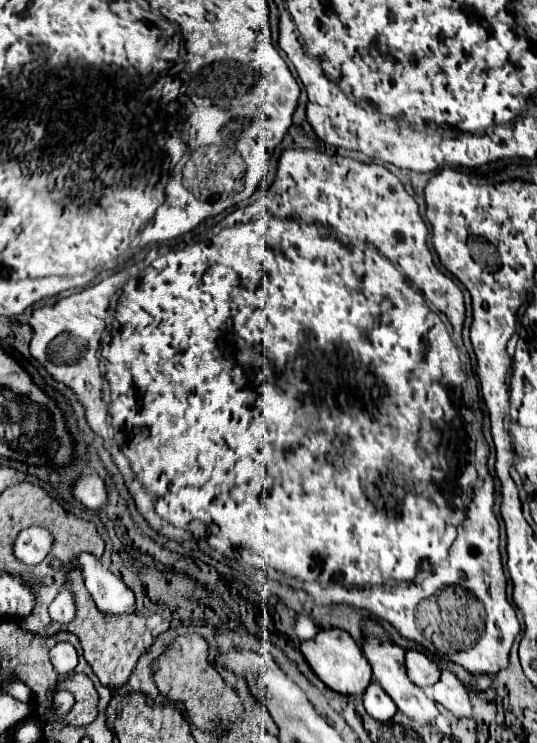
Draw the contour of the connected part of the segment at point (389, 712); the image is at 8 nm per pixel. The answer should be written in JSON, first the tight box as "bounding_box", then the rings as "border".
{"bounding_box":[363,683,399,721],"border":[[[371,683],[363,695],[363,703],[367,713],[377,719],[377,721],[387,721],[391,719],[399,709],[395,707],[393,699],[383,691],[383,687],[379,687],[379,683]]]}

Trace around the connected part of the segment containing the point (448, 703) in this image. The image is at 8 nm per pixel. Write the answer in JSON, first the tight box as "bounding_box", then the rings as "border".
{"bounding_box":[433,669,471,717],"border":[[[449,669],[441,671],[441,679],[433,685],[433,697],[439,705],[449,709],[453,715],[471,717],[471,699],[467,697],[467,687],[459,683],[457,675]]]}

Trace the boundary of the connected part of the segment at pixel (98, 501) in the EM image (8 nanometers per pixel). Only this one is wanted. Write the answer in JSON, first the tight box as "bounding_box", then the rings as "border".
{"bounding_box":[73,475,109,511],"border":[[[81,475],[79,481],[73,487],[75,499],[79,499],[85,507],[93,511],[101,511],[109,503],[109,493],[105,487],[105,481],[99,475]]]}

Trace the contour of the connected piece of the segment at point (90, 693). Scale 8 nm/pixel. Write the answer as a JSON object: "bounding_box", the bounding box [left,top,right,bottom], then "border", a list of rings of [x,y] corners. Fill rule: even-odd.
{"bounding_box":[57,675,97,727],"border":[[[69,675],[65,681],[57,685],[57,689],[69,691],[75,697],[72,710],[59,722],[81,727],[89,725],[97,717],[97,691],[91,687],[89,677]]]}

